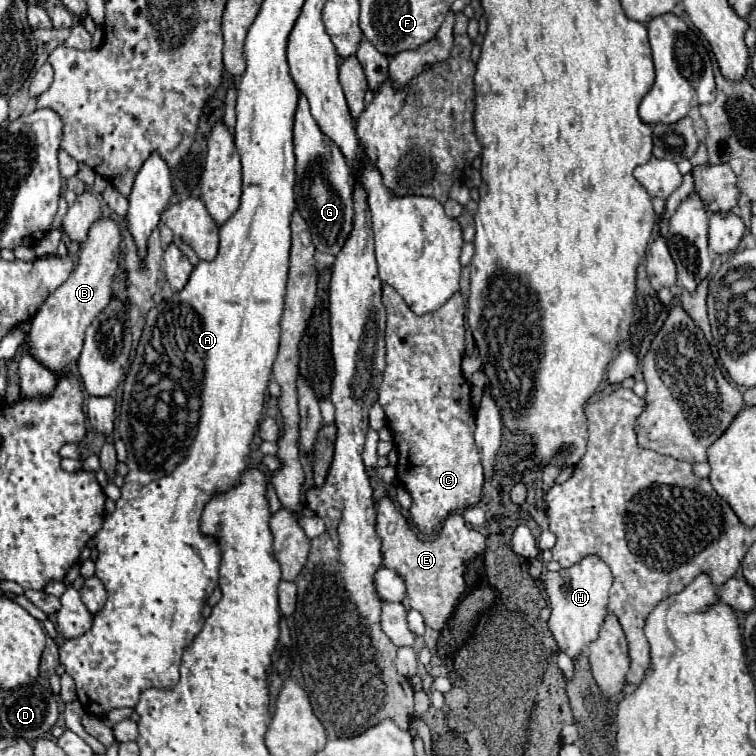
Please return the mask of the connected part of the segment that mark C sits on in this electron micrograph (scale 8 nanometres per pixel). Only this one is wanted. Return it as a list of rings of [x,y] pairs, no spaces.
[[[383,284],[383,306],[387,312],[387,366],[377,402],[385,410],[387,426],[395,434],[399,450],[397,476],[413,498],[413,506],[409,510],[411,522],[421,532],[431,534],[451,512],[477,504],[483,488],[483,466],[473,442],[475,420],[471,420],[471,388],[461,372],[461,358],[465,350],[465,304],[457,292],[439,310],[417,316],[395,292],[395,288]]]

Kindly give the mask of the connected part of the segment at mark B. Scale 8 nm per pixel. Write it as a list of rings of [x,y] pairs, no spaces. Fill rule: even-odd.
[[[101,216],[91,226],[89,236],[79,250],[79,260],[71,276],[53,294],[47,296],[37,314],[31,318],[31,330],[29,330],[31,352],[35,352],[35,356],[39,356],[39,360],[43,360],[43,364],[47,364],[47,368],[51,368],[57,376],[61,376],[61,370],[67,364],[79,358],[87,326],[111,300],[113,276],[119,268],[121,258],[119,244],[121,244],[119,222],[111,216]]]

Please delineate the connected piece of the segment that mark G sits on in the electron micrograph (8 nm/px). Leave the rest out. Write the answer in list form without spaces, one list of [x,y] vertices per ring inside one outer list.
[[[305,96],[299,98],[293,136],[295,136],[293,144],[295,144],[295,156],[297,156],[297,184],[295,184],[297,210],[309,224],[315,248],[337,256],[353,230],[355,212],[353,212],[351,168],[347,166],[339,148],[321,134],[319,126],[315,124],[309,112],[309,104]]]

